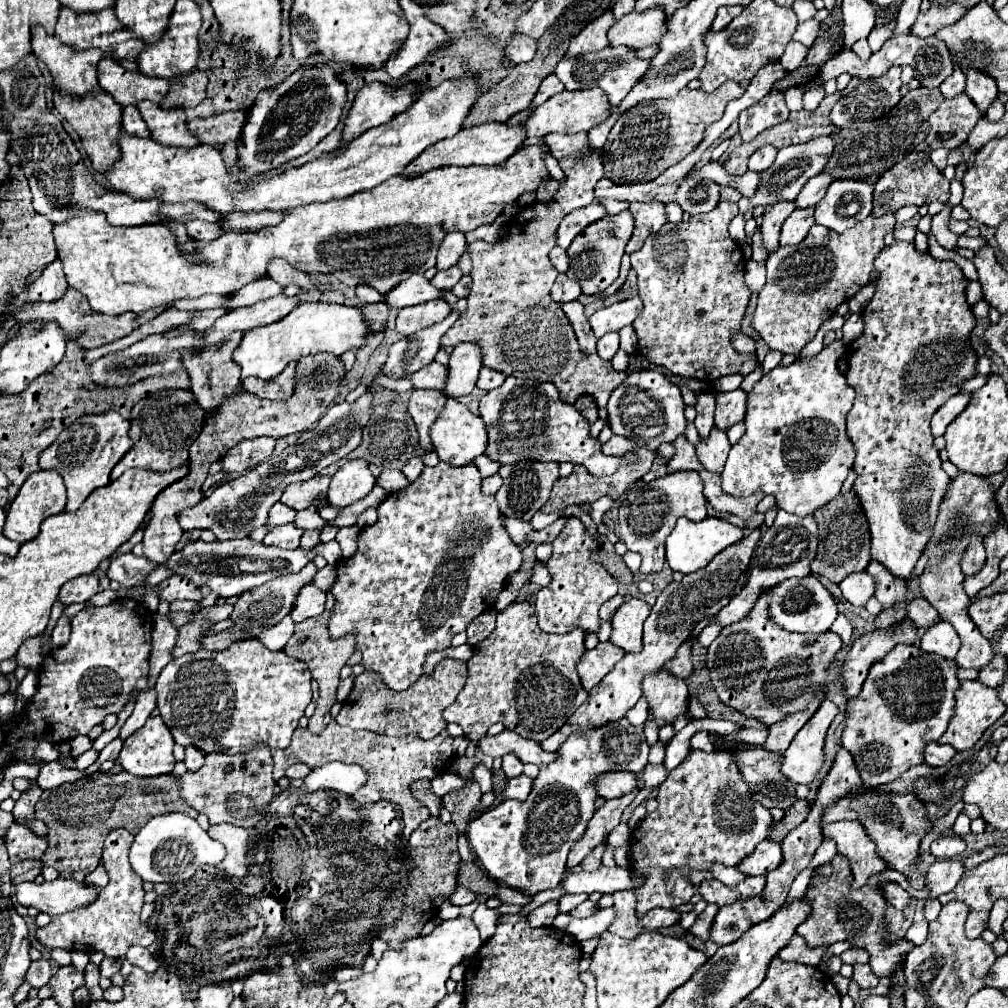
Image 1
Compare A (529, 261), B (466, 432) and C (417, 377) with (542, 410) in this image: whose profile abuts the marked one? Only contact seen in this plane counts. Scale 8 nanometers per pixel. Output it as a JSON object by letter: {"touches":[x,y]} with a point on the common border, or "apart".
{"A":{"touches":[543,381]},"B":{"touches":[486,431]},"C":"apart"}

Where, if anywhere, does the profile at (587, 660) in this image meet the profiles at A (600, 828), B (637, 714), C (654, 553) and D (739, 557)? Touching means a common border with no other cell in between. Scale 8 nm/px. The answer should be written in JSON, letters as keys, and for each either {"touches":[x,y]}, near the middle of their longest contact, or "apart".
{"A":"apart","B":"apart","C":"apart","D":{"touches":[606,672]}}

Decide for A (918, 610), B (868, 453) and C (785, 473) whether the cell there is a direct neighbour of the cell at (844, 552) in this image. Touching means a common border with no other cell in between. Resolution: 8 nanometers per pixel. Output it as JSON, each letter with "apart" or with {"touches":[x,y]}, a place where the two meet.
{"A":"apart","B":{"touches":[866,519]},"C":{"touches":[825,503]}}

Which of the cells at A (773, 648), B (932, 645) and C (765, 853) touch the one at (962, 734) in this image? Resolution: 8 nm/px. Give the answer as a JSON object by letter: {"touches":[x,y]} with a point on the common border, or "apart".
{"A":"apart","B":"apart","C":"apart"}

